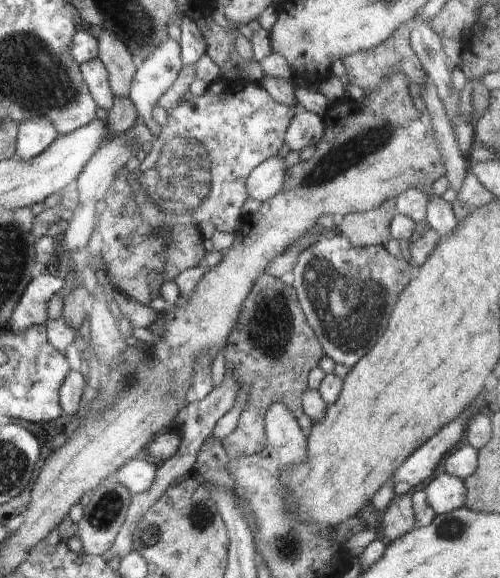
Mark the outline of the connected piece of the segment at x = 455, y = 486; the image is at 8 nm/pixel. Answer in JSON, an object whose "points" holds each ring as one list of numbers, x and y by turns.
{"points":[[445,471,439,473,424,491,427,504,436,515,462,508,467,493,464,480]]}

